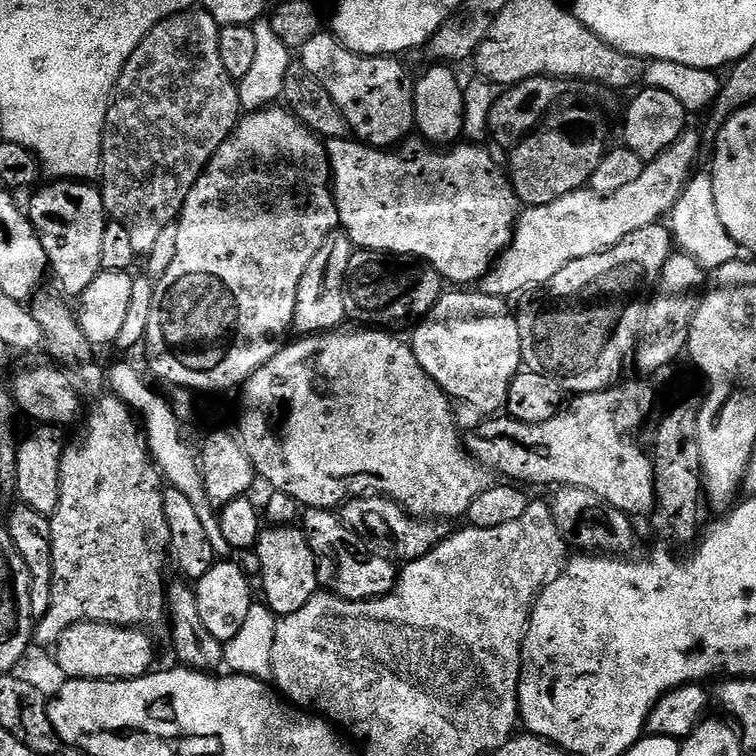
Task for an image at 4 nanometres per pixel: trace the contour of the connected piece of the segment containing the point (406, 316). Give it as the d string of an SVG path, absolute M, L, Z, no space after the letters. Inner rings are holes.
M367 250L353 251L350 266L344 279L344 301L346 302L346 317L360 326L375 326L381 330L400 330L403 324L415 325L434 310L440 297L446 291L444 277L434 270L425 260L416 256L400 256L396 252L369 252Z

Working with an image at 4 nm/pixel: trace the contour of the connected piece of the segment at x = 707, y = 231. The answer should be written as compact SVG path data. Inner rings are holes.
M695 173L679 196L678 202L672 208L668 216L668 226L675 245L694 257L706 272L714 272L718 266L724 266L726 262L737 259L740 248L718 216L717 207L714 205L713 184L709 173Z

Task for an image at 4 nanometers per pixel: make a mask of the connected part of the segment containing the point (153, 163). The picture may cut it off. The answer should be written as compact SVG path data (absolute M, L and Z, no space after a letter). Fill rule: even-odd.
M189 8L154 26L130 54L122 74L108 100L106 122L100 147L98 187L104 199L104 210L115 223L128 231L137 257L147 257L166 226L176 224L184 209L194 182L215 156L218 146L240 123L242 109L237 81L226 74L218 54L221 25L202 8Z

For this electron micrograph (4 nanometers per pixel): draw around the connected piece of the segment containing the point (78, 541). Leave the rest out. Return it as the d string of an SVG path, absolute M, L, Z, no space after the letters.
M107 394L92 408L92 413L88 416L88 429L84 432L81 440L76 440L67 445L62 458L62 474L60 475L60 497L56 513L50 518L52 521L52 605L46 614L39 617L34 624L34 640L38 645L48 644L54 646L62 634L75 624L82 621L98 622L99 624L113 624L119 628L138 628L153 630L161 623L165 623L168 615L168 589L166 579L164 580L164 556L160 553L160 548L167 549L168 523L164 517L164 488L162 487L162 476L152 457L149 455L148 441L141 425L136 425L137 417L133 410L123 403L115 394Z

